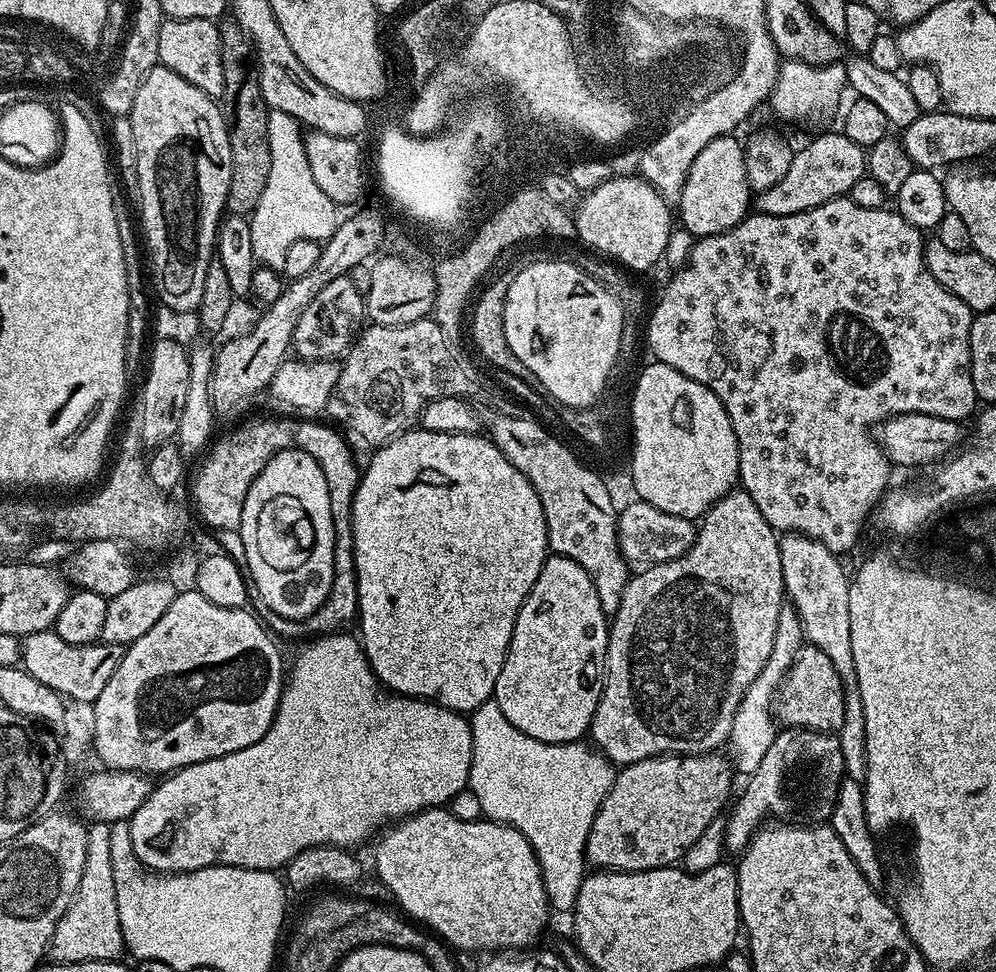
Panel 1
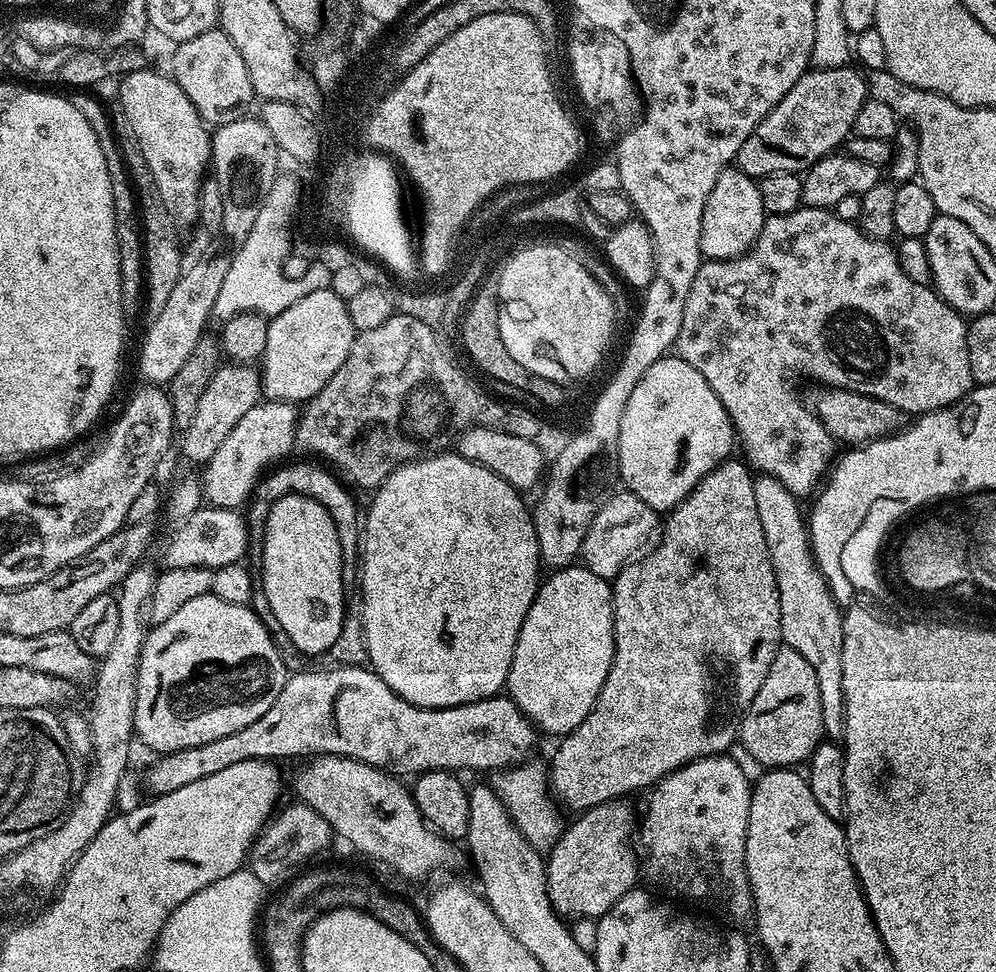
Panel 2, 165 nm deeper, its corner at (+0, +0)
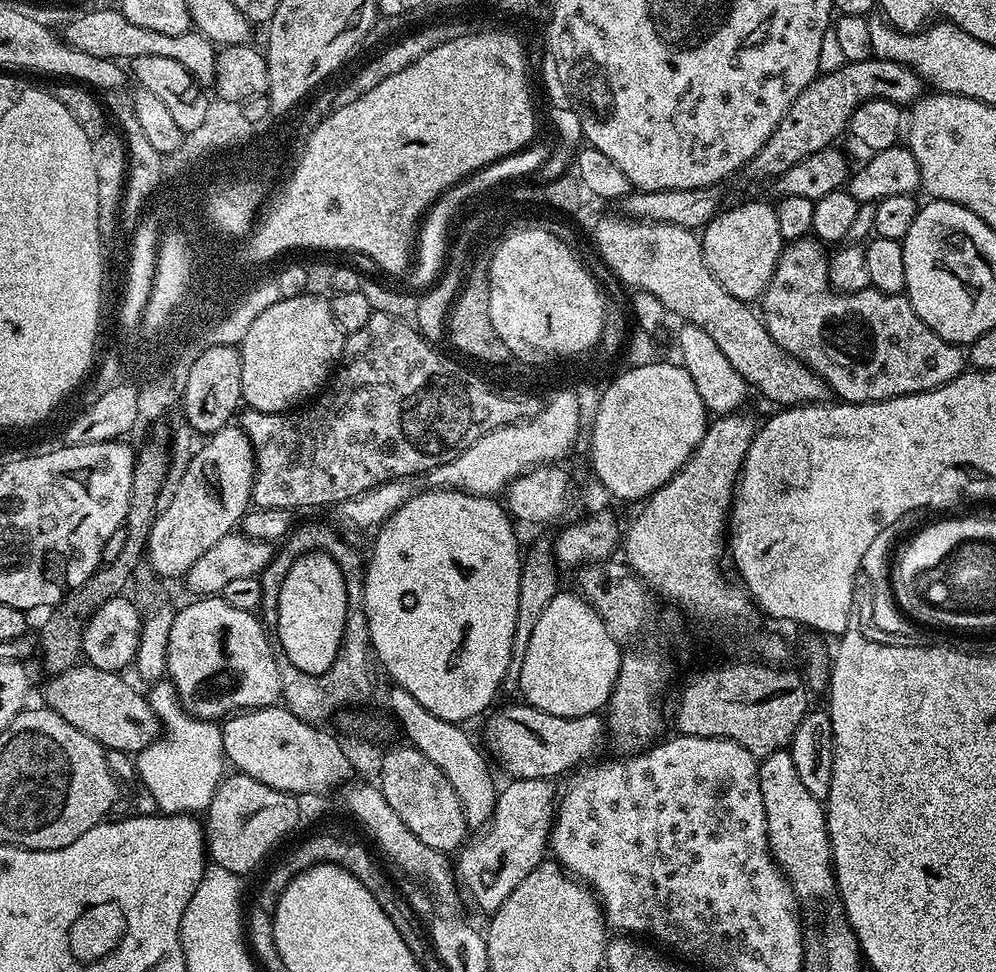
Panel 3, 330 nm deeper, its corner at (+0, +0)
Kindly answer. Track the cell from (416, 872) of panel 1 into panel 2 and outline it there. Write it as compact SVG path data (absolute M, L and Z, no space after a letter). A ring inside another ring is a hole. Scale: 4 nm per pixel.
M314 756L301 764L304 765L296 772L296 792L300 795L297 797L315 812L322 814L322 818L326 818L333 830L350 838L360 856L369 856L372 862L380 861L392 868L397 877L404 879L405 876L408 880L420 880L427 872L436 872L455 858L453 841L425 824L424 816L418 810L403 779L384 772L381 768L364 764L361 760L351 760L345 756Z

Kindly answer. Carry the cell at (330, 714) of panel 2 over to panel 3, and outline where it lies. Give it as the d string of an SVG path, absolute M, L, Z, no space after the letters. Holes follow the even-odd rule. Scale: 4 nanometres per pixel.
M519 703L509 708L497 707L487 717L488 725L484 728L483 743L486 748L488 743L487 751L491 759L496 759L509 772L509 777L518 780L552 780L588 762L583 760L590 759L603 746L604 740L606 744L606 724L599 715L562 718L558 714L546 714L533 704Z

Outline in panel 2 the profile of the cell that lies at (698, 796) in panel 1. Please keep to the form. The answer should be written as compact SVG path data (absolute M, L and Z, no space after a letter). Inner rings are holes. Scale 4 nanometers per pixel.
M624 798L611 800L577 815L576 821L563 829L556 845L547 853L548 893L561 917L599 918L612 909L614 902L637 887L642 864L633 844L634 816L632 820L628 802Z

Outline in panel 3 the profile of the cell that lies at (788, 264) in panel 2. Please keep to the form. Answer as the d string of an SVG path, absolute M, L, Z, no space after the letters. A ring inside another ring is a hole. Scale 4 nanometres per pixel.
M803 238L794 240L784 245L784 251L780 253L776 269L772 275L771 282L766 286L762 297L762 305L764 304L764 312L762 311L762 319L766 330L769 331L770 337L778 346L794 355L802 358L804 363L808 365L818 375L823 376L825 383L833 393L837 392L839 399L844 402L867 402L869 400L889 400L895 396L909 396L915 392L929 392L935 388L940 388L944 384L950 383L954 378L958 378L961 372L966 368L966 352L959 344L951 344L946 342L938 334L934 334L934 330L930 330L930 326L926 326L926 322L922 322L922 318L918 318L918 314L914 314L914 306L910 306L907 295L886 294L879 292L877 288L871 286L863 288L860 292L837 292L832 287L832 283L828 281L828 262L829 253L826 252L825 245L815 238Z

